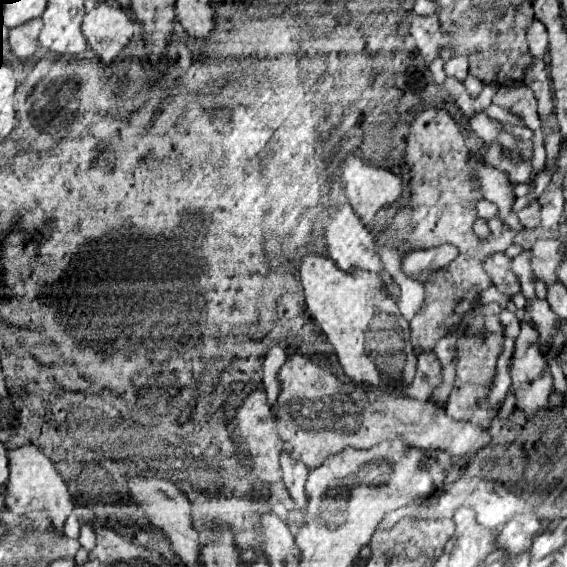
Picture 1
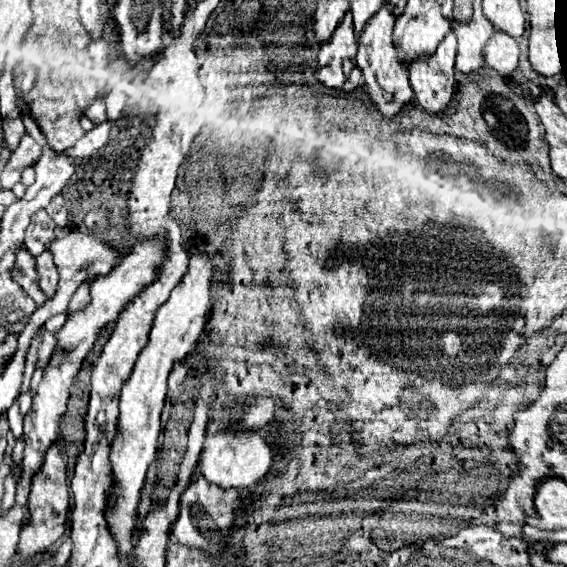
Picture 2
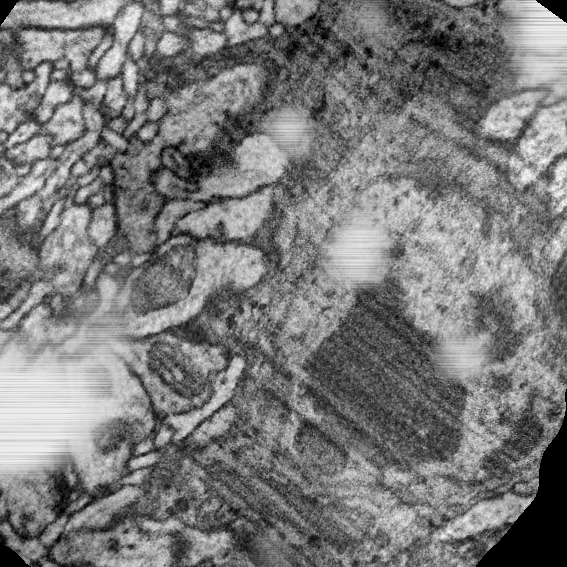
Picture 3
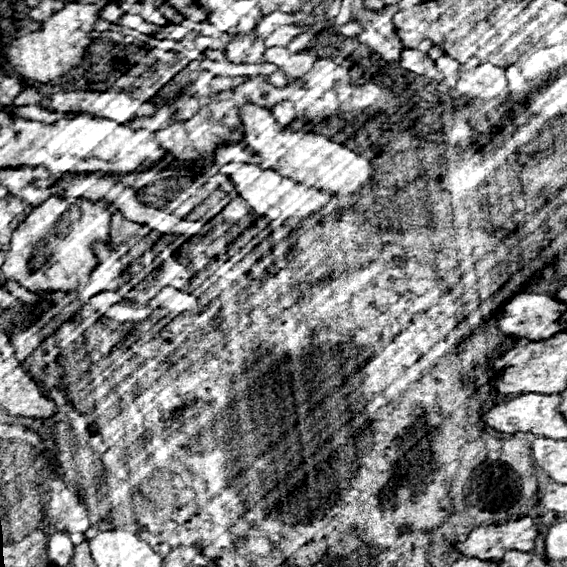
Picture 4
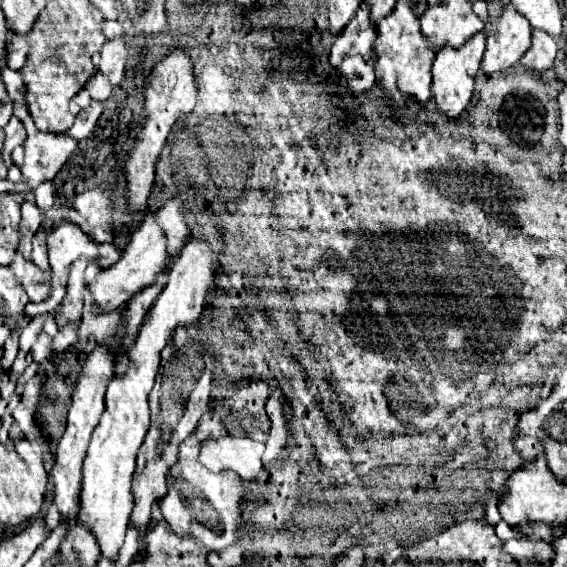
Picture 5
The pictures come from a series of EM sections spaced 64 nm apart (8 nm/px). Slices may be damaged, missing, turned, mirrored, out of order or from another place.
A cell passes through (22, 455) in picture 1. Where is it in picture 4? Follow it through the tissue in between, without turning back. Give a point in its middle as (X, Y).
(124, 564)

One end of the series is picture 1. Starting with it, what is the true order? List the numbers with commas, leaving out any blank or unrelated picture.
1, 3, 4, 5, 2

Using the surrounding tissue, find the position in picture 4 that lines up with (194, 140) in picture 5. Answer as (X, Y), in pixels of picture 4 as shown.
(409, 170)

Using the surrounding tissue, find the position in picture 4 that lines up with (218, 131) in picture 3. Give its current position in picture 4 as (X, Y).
(336, 125)

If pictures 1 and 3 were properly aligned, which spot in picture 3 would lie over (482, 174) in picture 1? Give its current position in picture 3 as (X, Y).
(192, 79)

